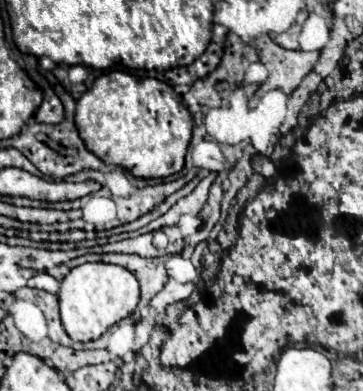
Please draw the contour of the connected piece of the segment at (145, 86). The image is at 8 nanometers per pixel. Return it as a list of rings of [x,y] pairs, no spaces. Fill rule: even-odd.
[[[110,70],[98,76],[90,90],[76,102],[76,126],[80,138],[106,164],[122,166],[138,178],[166,178],[184,168],[184,156],[192,138],[192,116],[182,104],[182,96],[168,82],[156,78],[138,78],[128,72]]]

